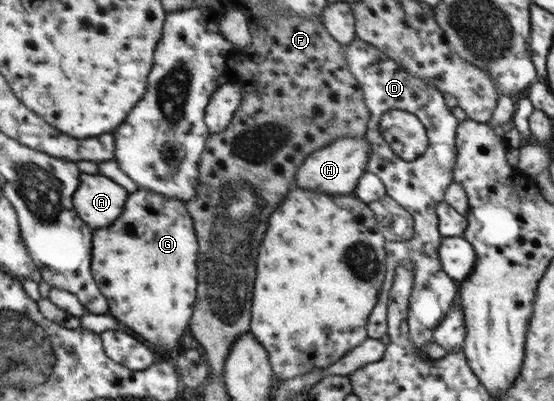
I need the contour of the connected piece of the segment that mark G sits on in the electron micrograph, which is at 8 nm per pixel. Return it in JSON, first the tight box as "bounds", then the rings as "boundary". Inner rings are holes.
{"bounds":[93,189,200,351],"boundary":[[[150,189],[138,191],[130,197],[126,215],[118,219],[114,227],[98,229],[96,241],[93,243],[93,272],[109,299],[111,314],[146,340],[170,351],[176,349],[178,345],[183,347],[182,343],[186,343],[186,335],[191,333],[194,311],[198,309],[197,263],[200,243],[187,204],[167,195],[158,195],[157,191]]]}

